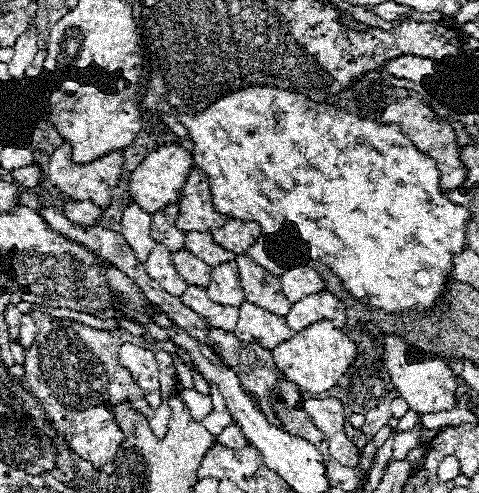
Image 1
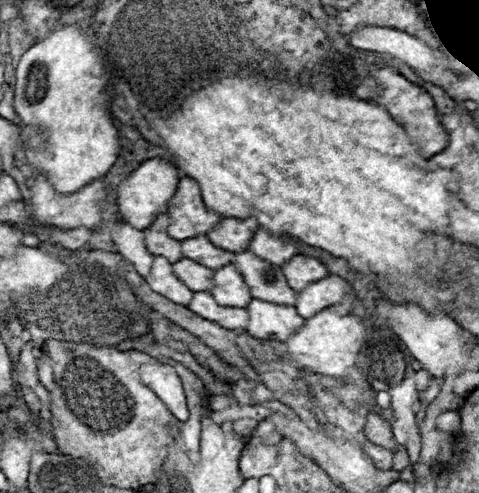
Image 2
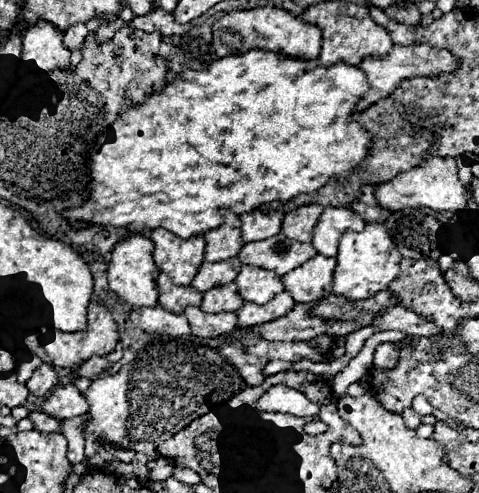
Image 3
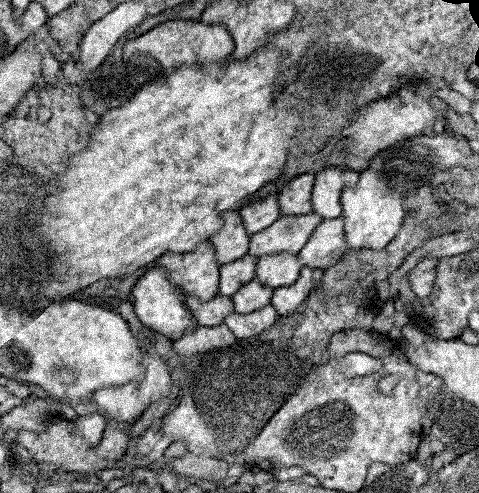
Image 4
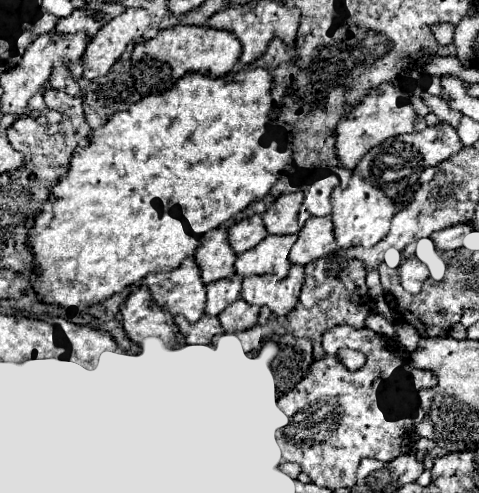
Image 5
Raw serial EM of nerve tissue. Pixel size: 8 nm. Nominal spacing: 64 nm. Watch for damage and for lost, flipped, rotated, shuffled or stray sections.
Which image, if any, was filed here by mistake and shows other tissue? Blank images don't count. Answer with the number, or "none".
none

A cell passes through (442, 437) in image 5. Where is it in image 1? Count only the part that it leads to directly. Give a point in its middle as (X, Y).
(152, 480)

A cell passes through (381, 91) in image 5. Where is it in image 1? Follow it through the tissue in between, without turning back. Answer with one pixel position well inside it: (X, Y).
(428, 385)

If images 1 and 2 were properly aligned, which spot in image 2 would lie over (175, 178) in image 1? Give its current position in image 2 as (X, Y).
(165, 190)

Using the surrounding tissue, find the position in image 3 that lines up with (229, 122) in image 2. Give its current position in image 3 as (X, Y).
(148, 162)

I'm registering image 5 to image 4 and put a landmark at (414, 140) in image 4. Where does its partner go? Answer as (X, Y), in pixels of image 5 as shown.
(405, 136)

